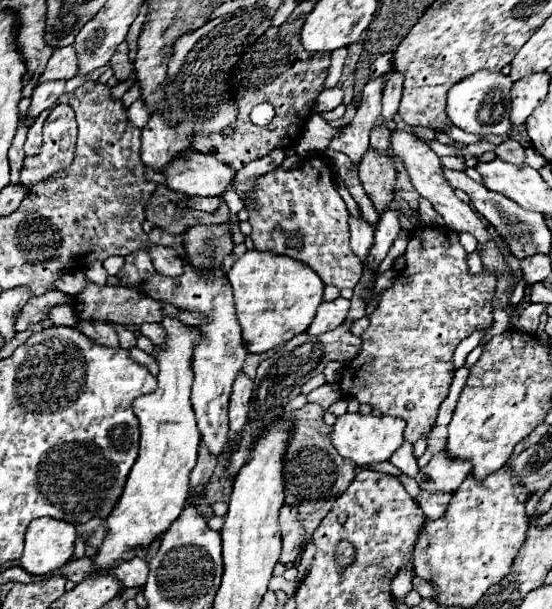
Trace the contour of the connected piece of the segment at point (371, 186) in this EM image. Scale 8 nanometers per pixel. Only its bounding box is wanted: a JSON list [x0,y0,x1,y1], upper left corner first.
[359,150,395,214]

